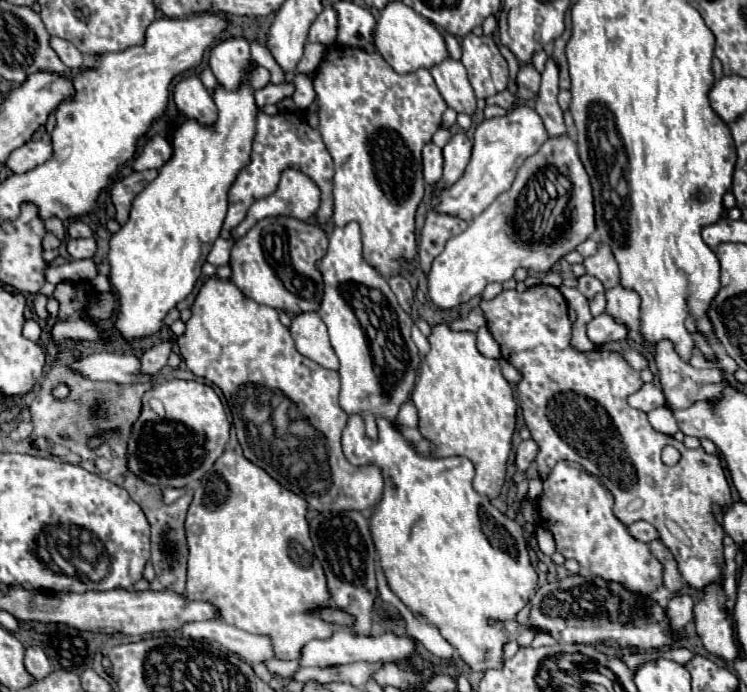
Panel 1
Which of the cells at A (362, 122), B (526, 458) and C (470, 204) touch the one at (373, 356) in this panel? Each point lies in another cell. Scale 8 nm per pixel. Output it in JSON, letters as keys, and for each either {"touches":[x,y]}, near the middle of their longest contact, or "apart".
{"A":{"touches":[361,247]},"B":"apart","C":"apart"}

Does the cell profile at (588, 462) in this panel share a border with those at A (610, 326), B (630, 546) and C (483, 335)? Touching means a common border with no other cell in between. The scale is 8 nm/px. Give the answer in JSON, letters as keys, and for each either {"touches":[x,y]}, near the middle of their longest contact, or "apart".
{"A":{"touches":[611,342]},"B":{"touches":[598,480]},"C":{"touches":[494,340]}}

